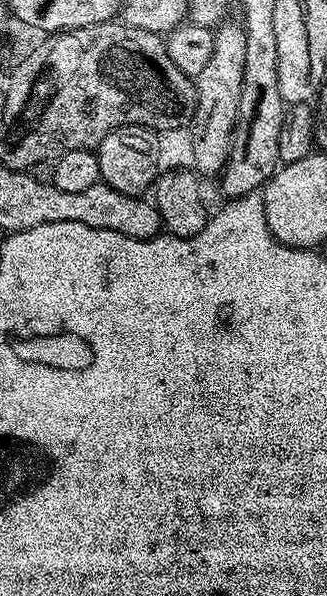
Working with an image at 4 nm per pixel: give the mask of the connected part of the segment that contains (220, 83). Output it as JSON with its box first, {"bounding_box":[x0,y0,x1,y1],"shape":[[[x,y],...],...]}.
{"bounding_box":[190,21,246,177],"shape":[[[225,21],[213,33],[214,50],[206,62],[205,69],[195,77],[196,110],[190,129],[190,152],[199,175],[215,177],[228,161],[232,145],[233,130],[236,128],[238,105],[242,94],[242,74],[245,72],[246,36],[241,23]]]}

